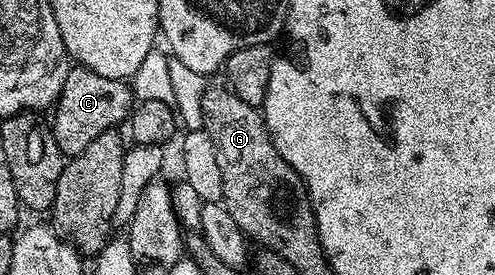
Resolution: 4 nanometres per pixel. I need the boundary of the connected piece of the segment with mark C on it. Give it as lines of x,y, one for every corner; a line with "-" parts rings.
71,67
68,79
64,79
62,93
52,109
52,132
63,158
80,155
80,151
84,151
84,147
88,147
96,135
104,135
104,131
109,129
118,129
121,121
123,124
129,118
135,104
134,92
126,81
96,75
96,71
91,69

